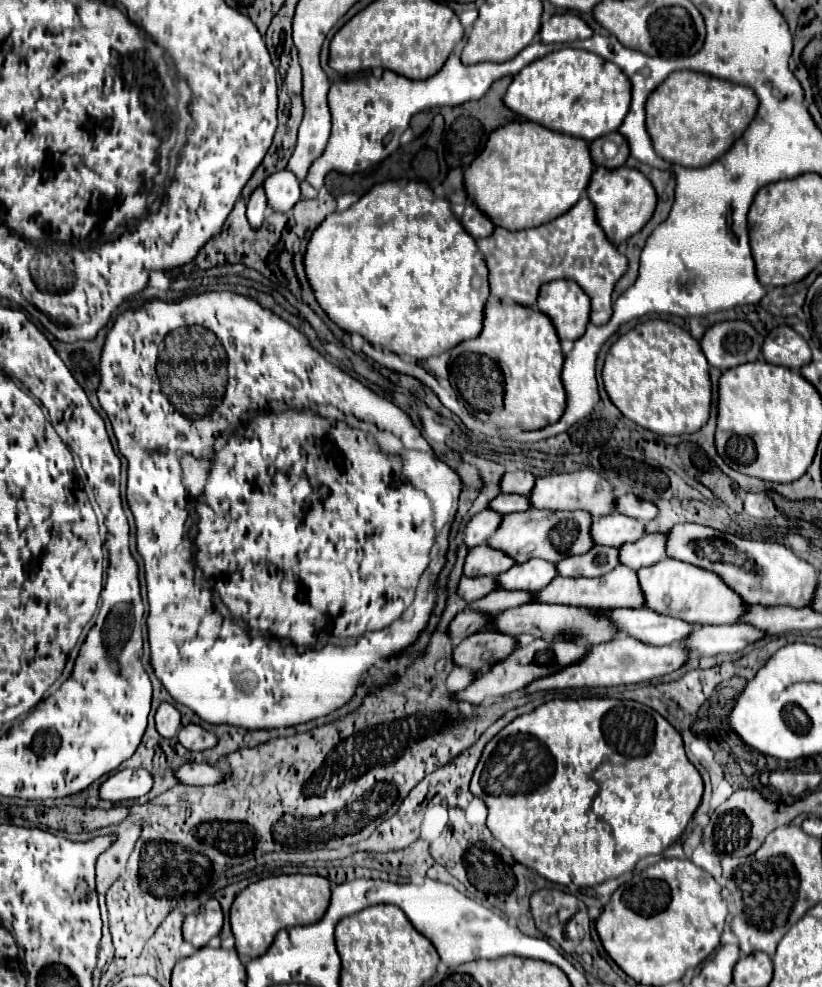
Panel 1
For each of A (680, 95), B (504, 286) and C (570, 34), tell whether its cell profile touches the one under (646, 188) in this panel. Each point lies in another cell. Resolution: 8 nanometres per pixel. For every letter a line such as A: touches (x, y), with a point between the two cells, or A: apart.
A: apart
B: touches (599, 225)
C: apart

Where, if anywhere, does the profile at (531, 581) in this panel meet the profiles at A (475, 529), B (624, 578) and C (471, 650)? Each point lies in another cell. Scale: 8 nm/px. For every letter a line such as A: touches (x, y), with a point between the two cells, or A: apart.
A: apart
B: touches (545, 586)
C: apart

